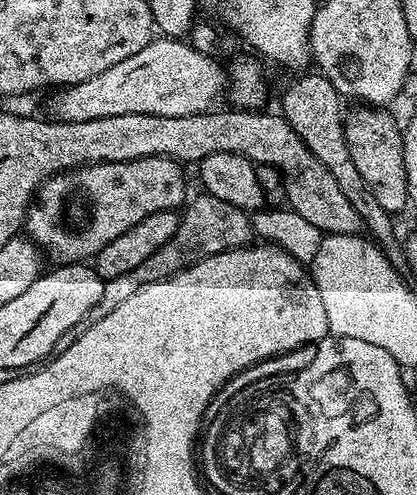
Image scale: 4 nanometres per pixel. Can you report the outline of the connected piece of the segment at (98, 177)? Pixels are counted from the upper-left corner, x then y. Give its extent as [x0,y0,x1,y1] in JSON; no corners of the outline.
[27,156,185,262]

